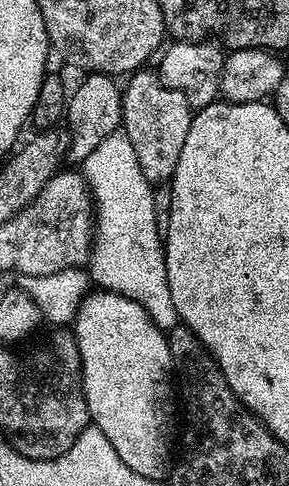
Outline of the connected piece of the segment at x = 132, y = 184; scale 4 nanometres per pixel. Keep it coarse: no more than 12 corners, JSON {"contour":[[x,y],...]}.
{"contour":[[125,130],[80,171],[90,279],[179,327],[152,181]]}

